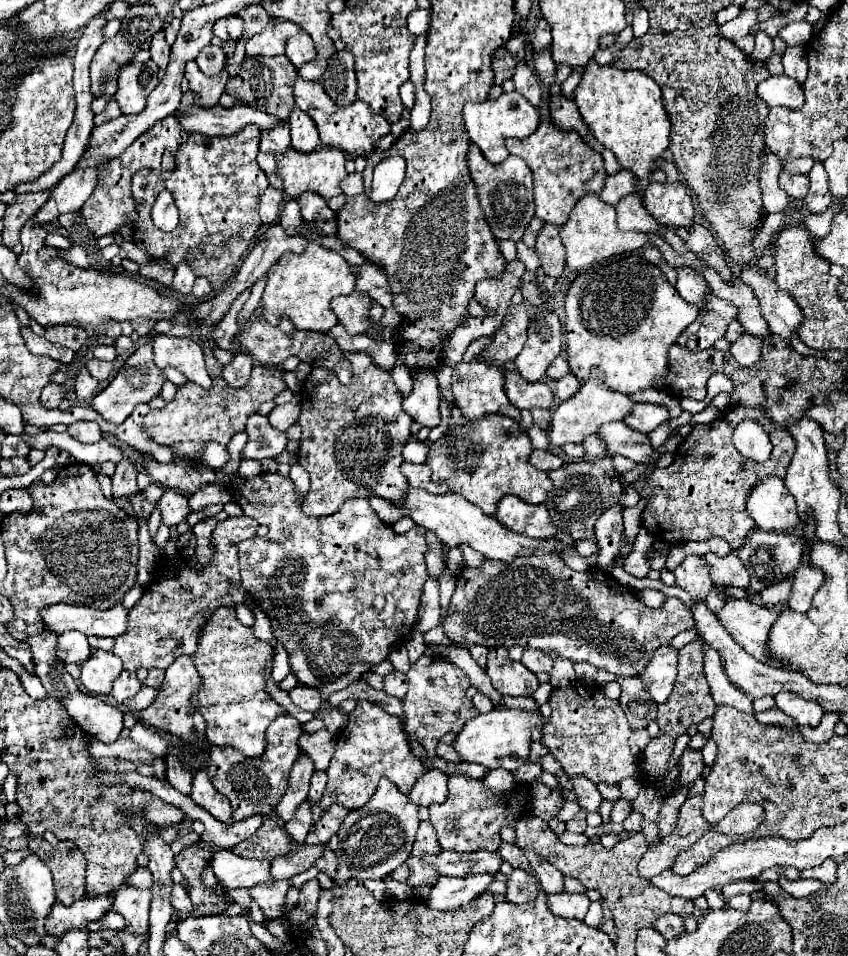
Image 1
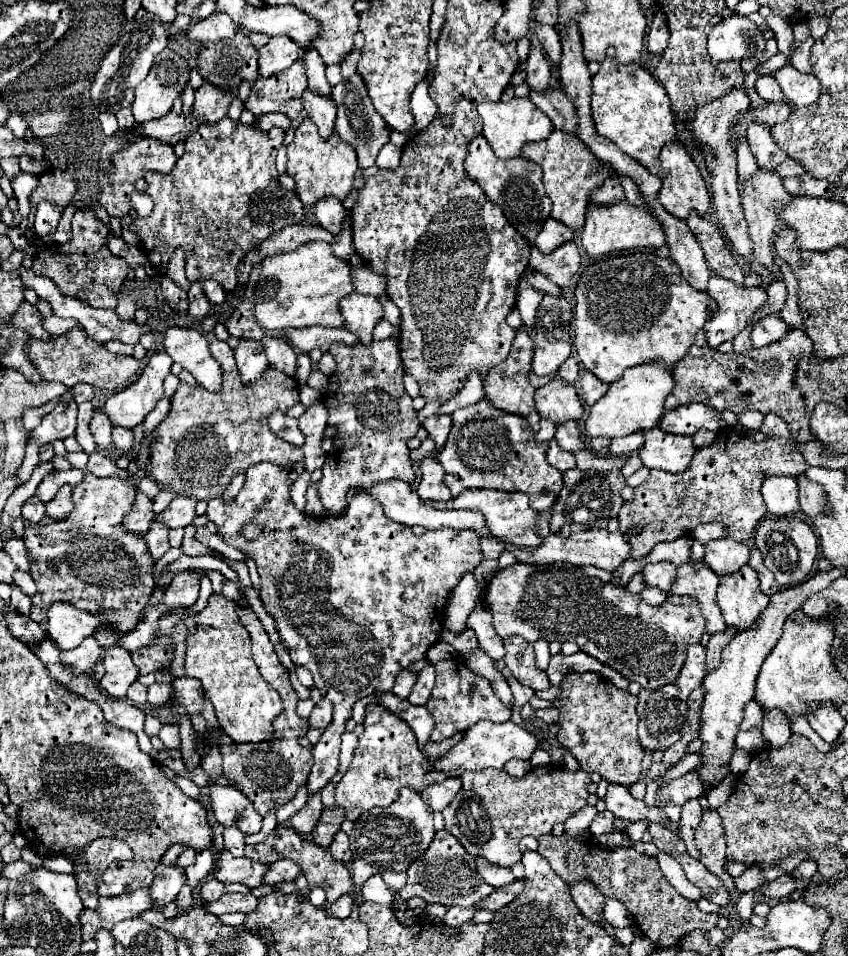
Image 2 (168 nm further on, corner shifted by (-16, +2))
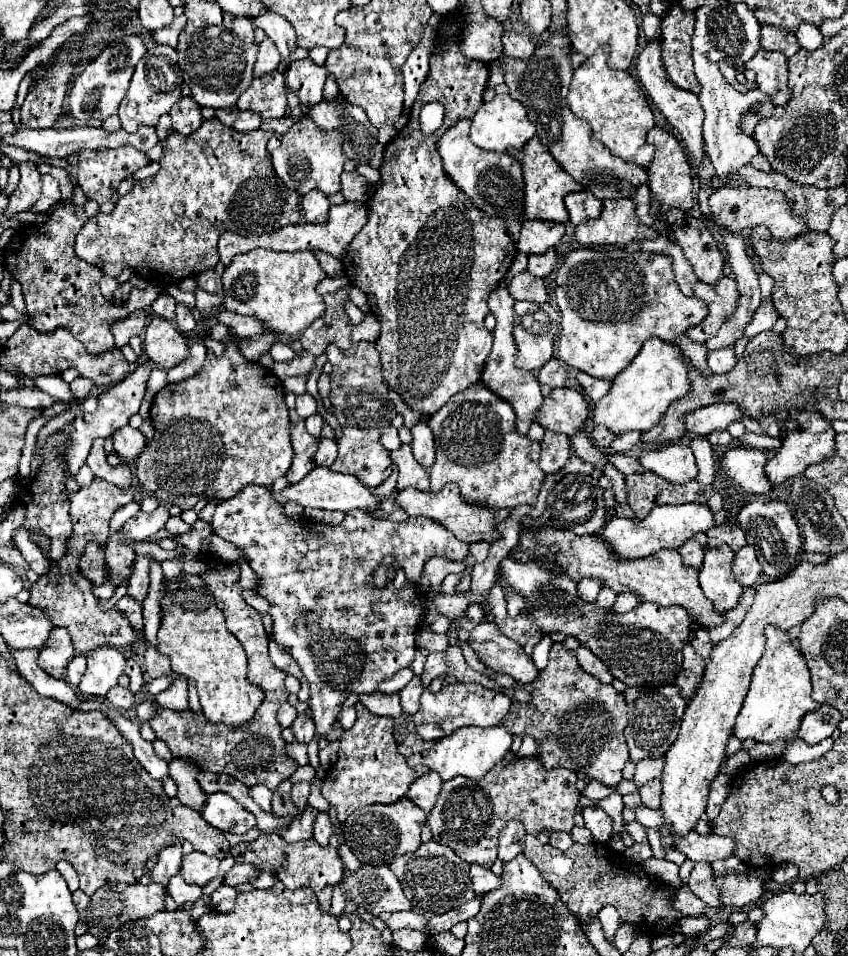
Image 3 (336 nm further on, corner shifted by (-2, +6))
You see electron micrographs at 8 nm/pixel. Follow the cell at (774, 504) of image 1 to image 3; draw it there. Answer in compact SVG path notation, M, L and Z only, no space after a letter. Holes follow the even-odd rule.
M732 447L720 457L720 469L726 473L730 483L748 491L756 497L772 493L772 485L764 473L768 457L764 451L754 447Z

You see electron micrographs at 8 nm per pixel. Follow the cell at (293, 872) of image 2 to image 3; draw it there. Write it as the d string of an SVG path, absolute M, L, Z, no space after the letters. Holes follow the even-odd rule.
M236 863L224 877L222 877L222 883L224 885L230 885L230 887L236 887L240 883L250 883L258 877L258 871L246 863Z

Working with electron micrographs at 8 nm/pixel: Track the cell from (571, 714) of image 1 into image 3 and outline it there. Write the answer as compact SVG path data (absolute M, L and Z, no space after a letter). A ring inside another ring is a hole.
M554 643L544 671L534 679L530 703L512 699L508 715L500 721L512 735L532 737L538 747L538 761L546 769L564 767L574 773L584 773L602 785L616 787L622 781L622 769L628 761L624 739L626 701L612 685L600 683L588 675L576 659L574 651L566 651L562 643Z

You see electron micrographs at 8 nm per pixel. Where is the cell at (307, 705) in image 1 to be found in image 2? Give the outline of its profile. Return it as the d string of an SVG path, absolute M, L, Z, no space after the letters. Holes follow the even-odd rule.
M322 697L318 703L316 703L316 709L310 713L308 717L308 725L310 727L318 727L318 729L326 729L332 721L332 703Z

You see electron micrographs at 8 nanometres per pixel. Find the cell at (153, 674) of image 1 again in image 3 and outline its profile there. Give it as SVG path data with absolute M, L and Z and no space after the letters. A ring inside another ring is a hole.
M164 579L164 597L160 601L162 607L162 625L158 629L158 653L170 659L172 671L180 673L188 679L196 681L196 689L200 695L204 717L210 723L226 723L230 727L236 727L240 723L250 721L250 717L256 713L258 705L262 703L264 693L256 685L248 685L246 681L246 655L238 639L228 631L224 613L214 605L206 603L202 599L202 591L210 591L206 585L176 585L176 579Z

